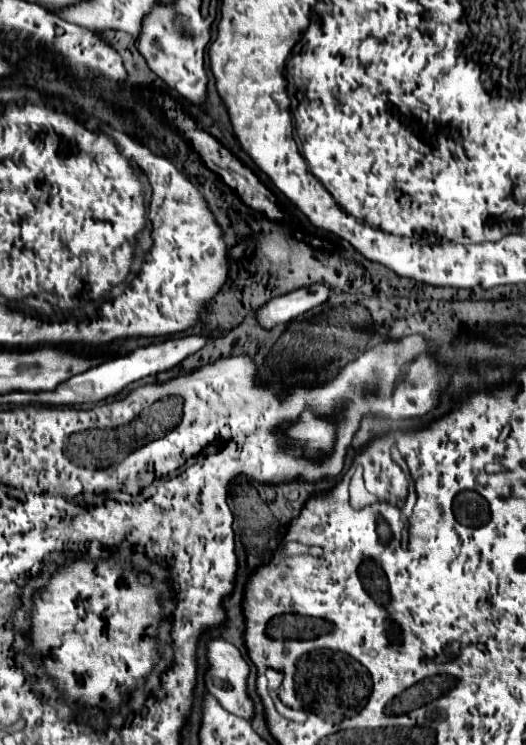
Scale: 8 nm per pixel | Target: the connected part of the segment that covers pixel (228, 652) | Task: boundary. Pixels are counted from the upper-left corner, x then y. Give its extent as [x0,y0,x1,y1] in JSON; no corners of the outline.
[205,639,255,721]

